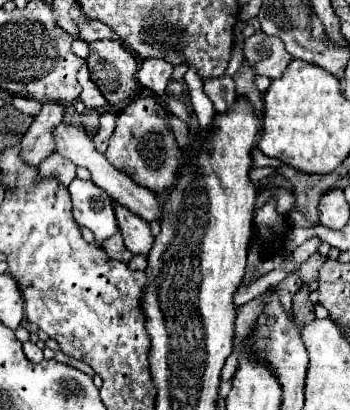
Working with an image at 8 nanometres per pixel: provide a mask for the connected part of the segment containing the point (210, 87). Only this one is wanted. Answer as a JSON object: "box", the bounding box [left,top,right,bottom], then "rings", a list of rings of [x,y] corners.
{"box":[204,76,236,112],"rings":[[[222,76],[220,80],[204,80],[204,92],[214,102],[216,112],[228,112],[232,102],[236,102],[236,86],[230,76]]]}

